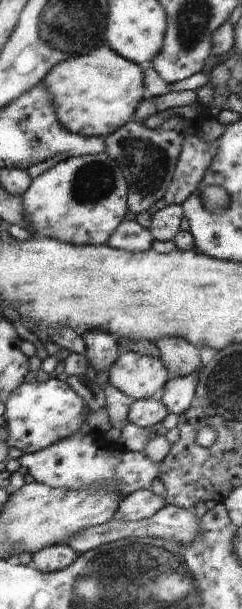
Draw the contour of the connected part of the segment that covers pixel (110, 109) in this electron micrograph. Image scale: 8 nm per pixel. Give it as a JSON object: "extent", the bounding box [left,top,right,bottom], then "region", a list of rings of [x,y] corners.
{"extent":[41,46,143,138],"region":[[[99,46],[87,56],[69,58],[55,64],[43,78],[41,86],[51,96],[59,124],[67,132],[85,138],[109,136],[117,128],[123,128],[133,110],[139,108],[143,88],[141,68],[109,50],[109,46]]]}

